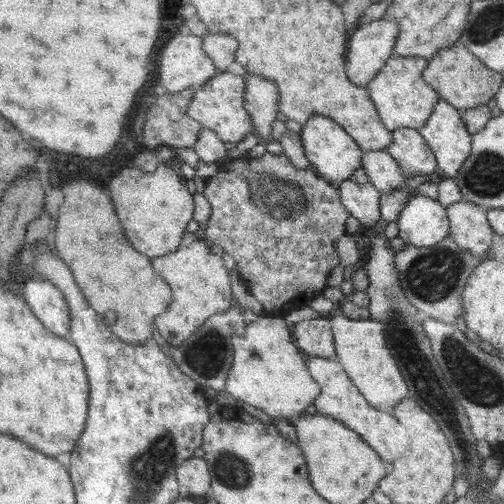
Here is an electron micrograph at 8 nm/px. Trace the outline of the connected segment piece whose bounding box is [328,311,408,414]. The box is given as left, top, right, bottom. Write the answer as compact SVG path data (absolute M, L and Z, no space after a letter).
M332 311L329 316L331 331L337 354L336 360L343 366L350 380L357 386L362 396L376 410L393 414L394 407L408 394L408 386L398 370L389 347L386 346L385 333L380 322L370 318L367 320L352 320L344 313Z

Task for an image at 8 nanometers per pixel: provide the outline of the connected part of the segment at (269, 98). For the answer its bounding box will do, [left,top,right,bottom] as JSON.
[244,75,279,140]

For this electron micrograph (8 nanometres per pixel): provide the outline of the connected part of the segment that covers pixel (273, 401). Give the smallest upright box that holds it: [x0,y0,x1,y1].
[225,315,320,420]

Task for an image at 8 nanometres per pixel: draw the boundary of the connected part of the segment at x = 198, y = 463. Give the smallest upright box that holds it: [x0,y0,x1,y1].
[178,457,212,496]

